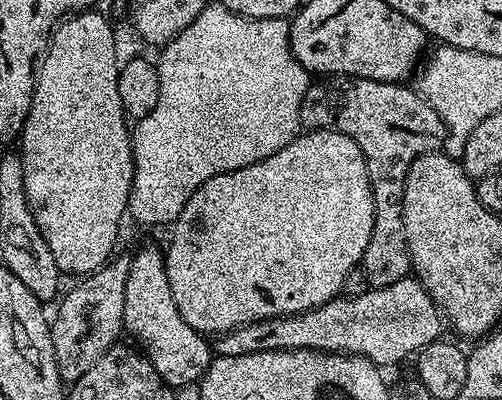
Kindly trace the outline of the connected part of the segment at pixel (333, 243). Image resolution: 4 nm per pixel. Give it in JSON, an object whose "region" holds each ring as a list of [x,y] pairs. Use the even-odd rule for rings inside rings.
{"region":[[[333,130],[303,131],[288,146],[276,150],[268,158],[256,162],[252,166],[244,166],[240,170],[232,170],[228,174],[216,174],[204,182],[188,198],[184,210],[175,218],[170,232],[170,245],[164,248],[165,265],[168,283],[176,307],[183,315],[184,321],[192,330],[201,334],[229,334],[234,329],[251,324],[257,320],[267,320],[273,316],[291,316],[297,312],[307,312],[324,302],[333,300],[342,292],[344,278],[355,271],[362,263],[362,256],[368,250],[368,242],[372,238],[372,222],[374,221],[374,203],[372,202],[372,186],[368,178],[368,166],[360,146],[348,134],[340,134]]]}

